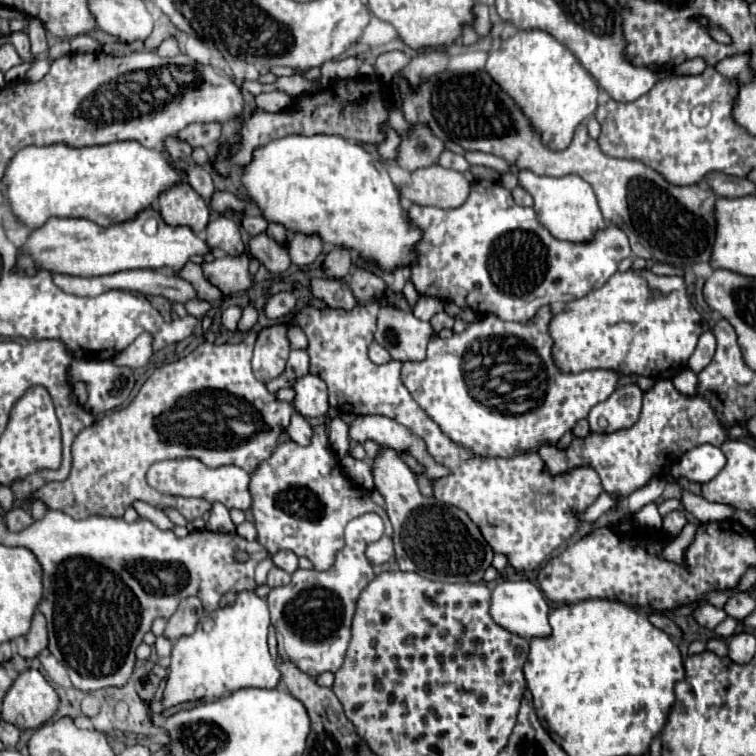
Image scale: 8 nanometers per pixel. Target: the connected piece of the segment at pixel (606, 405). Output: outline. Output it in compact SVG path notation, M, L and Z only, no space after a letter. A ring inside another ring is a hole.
M636 383L618 387L606 401L592 407L588 415L590 429L596 433L612 433L630 427L632 423L638 421L642 395L644 391ZM604 423L608 425L608 429Z

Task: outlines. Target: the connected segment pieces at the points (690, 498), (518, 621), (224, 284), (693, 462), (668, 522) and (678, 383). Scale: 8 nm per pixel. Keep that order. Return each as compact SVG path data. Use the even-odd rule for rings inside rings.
M682 489L682 505L690 511L698 521L724 521L734 515L734 507L726 503L710 503L700 495L694 495L688 489Z
M520 579L520 581L502 581L494 587L492 591L492 601L490 601L490 615L492 619L504 627L506 631L514 633L514 635L520 635L524 639L532 639L532 637L546 637L552 633L550 625L548 625L548 603L542 595L542 591L526 581L526 579Z
M246 253L242 257L218 257L210 263L200 265L204 271L204 277L218 287L224 295L240 293L250 289L252 279L248 273L248 257Z
M700 445L690 451L686 451L670 469L670 475L674 479L686 477L690 481L706 483L712 477L716 477L722 467L726 465L724 453L714 445Z
M678 509L678 511L672 511L672 513L668 513L666 517L664 517L664 531L668 533L668 535L672 535L672 537L676 537L680 531L682 531L682 527L686 525L686 517L684 517L684 513Z
M682 369L682 373L678 373L674 379L672 379L674 387L686 395L686 397L694 397L698 393L698 377L694 371L690 369Z

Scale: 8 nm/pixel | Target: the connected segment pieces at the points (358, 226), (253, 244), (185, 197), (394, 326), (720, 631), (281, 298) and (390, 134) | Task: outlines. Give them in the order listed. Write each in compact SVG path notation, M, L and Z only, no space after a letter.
M286 135L254 153L254 161L246 167L246 173L242 173L242 183L248 189L248 197L260 207L268 221L280 223L294 233L318 235L324 243L336 247L354 249L362 259L376 263L382 271L412 267L418 259L418 245L422 241L420 227L412 223L402 207L400 193L390 181L386 167L358 143L326 135Z
M260 233L256 237L250 239L250 253L254 257L258 257L258 261L272 273L282 273L288 269L288 265L292 263L290 261L290 255L288 255L288 249L278 245L274 239L270 239L266 233Z
M174 185L158 199L158 211L168 225L184 225L194 233L206 229L210 221L210 209L206 201L188 185Z
M382 305L378 313L376 341L398 361L422 361L434 329L428 321L416 319L410 309Z
M728 617L728 619L726 619L726 621L722 621L714 631L716 631L716 635L718 635L718 637L728 639L728 637L732 637L732 635L734 635L736 625L738 625L738 621L734 621L732 617Z
M276 293L268 299L264 313L270 319L278 319L278 317L286 317L294 311L296 307L296 297L292 293Z
M386 127L386 141L382 141L382 145L378 145L378 153L380 153L384 159L392 161L392 159L398 157L400 143L402 143L402 137L400 137L394 129Z

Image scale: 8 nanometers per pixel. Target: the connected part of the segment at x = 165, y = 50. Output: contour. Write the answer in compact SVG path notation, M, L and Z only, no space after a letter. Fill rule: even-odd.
M166 39L166 41L162 41L162 45L156 49L156 53L158 53L160 57L174 57L174 55L180 53L180 49L178 49L178 43L176 43L174 39Z

